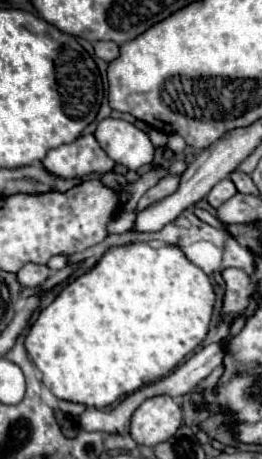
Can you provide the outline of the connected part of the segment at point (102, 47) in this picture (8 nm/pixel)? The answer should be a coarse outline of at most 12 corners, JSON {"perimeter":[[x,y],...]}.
{"perimeter":[[96,42],[94,52],[98,58],[112,62],[118,58],[118,44]]}

